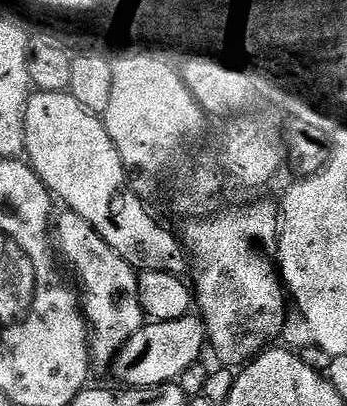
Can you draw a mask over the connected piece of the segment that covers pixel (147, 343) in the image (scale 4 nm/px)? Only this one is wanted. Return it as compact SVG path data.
M198 315L177 318L173 322L160 320L147 322L141 330L137 330L137 334L133 334L133 338L129 338L129 342L123 344L123 348L115 358L113 371L119 375L119 380L123 383L120 385L127 388L156 388L162 384L173 384L178 381L181 374L185 374L185 370L189 370L189 366L200 363L204 359L203 351L206 353L208 348L207 327Z

